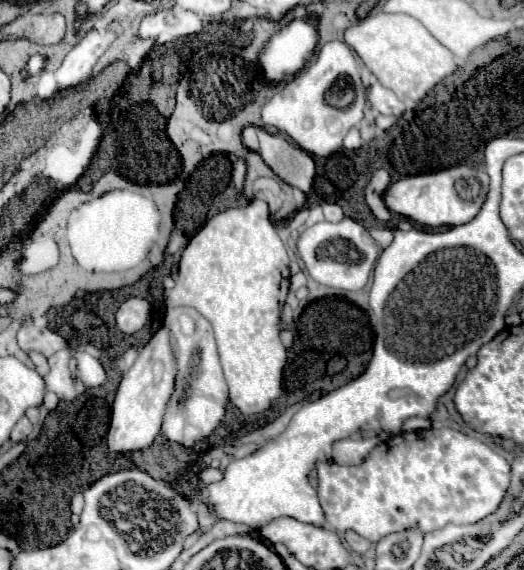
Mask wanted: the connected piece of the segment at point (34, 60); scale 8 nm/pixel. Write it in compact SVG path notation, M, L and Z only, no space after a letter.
M31 56L29 62L25 64L25 68L21 70L21 76L23 78L31 78L31 76L39 74L43 68L45 68L45 58L43 56Z

